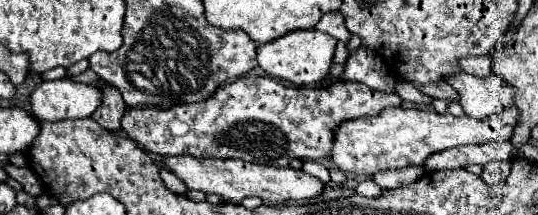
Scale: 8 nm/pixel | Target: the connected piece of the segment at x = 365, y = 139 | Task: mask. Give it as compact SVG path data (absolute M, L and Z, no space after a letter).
M509 107L497 115L485 119L453 117L451 113L439 115L435 111L421 109L385 109L377 117L361 117L345 123L335 137L331 159L341 171L357 175L373 175L383 169L399 169L407 165L423 165L431 153L459 147L459 145L481 145L489 141L509 141L515 127L519 125L519 109Z

